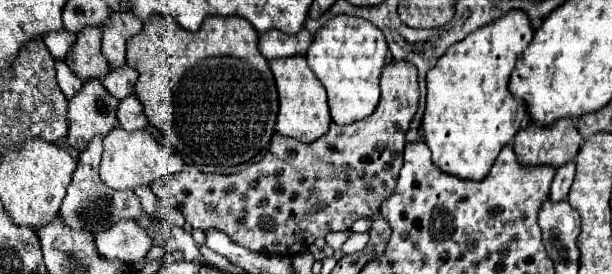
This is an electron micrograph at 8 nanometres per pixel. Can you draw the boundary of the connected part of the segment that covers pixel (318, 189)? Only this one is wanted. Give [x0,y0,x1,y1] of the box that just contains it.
[149,61,417,257]

